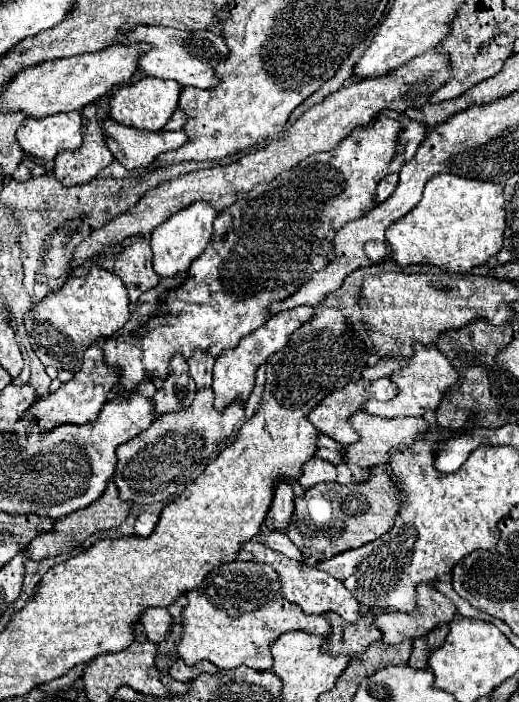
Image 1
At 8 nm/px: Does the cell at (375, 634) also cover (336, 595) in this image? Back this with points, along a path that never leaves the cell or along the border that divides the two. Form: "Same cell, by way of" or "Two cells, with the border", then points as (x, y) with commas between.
Two cells, with the border (327, 615), (337, 614), (340, 615), (343, 619), (345, 619), (346, 622), (357, 623), (357, 621), (361, 620), (362, 614)

